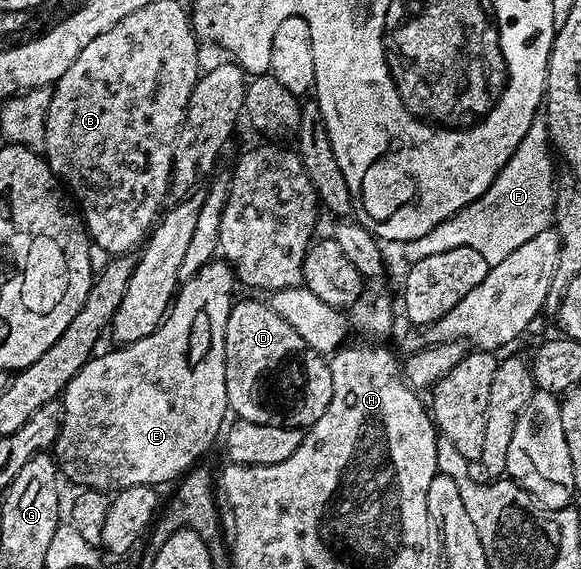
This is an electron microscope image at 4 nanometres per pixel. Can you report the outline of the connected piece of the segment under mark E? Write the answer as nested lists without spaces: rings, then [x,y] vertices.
[[[212,260],[199,269],[193,285],[199,290],[194,290],[191,284],[184,285],[176,293],[167,317],[149,336],[115,348],[119,350],[92,357],[63,391],[57,458],[66,473],[68,470],[77,481],[84,482],[84,487],[103,488],[106,482],[116,482],[119,488],[158,487],[159,482],[178,479],[184,472],[190,471],[190,466],[214,444],[215,437],[218,434],[220,437],[225,426],[223,414],[228,413],[225,324],[233,305],[231,289],[237,286],[237,275],[226,261]]]

